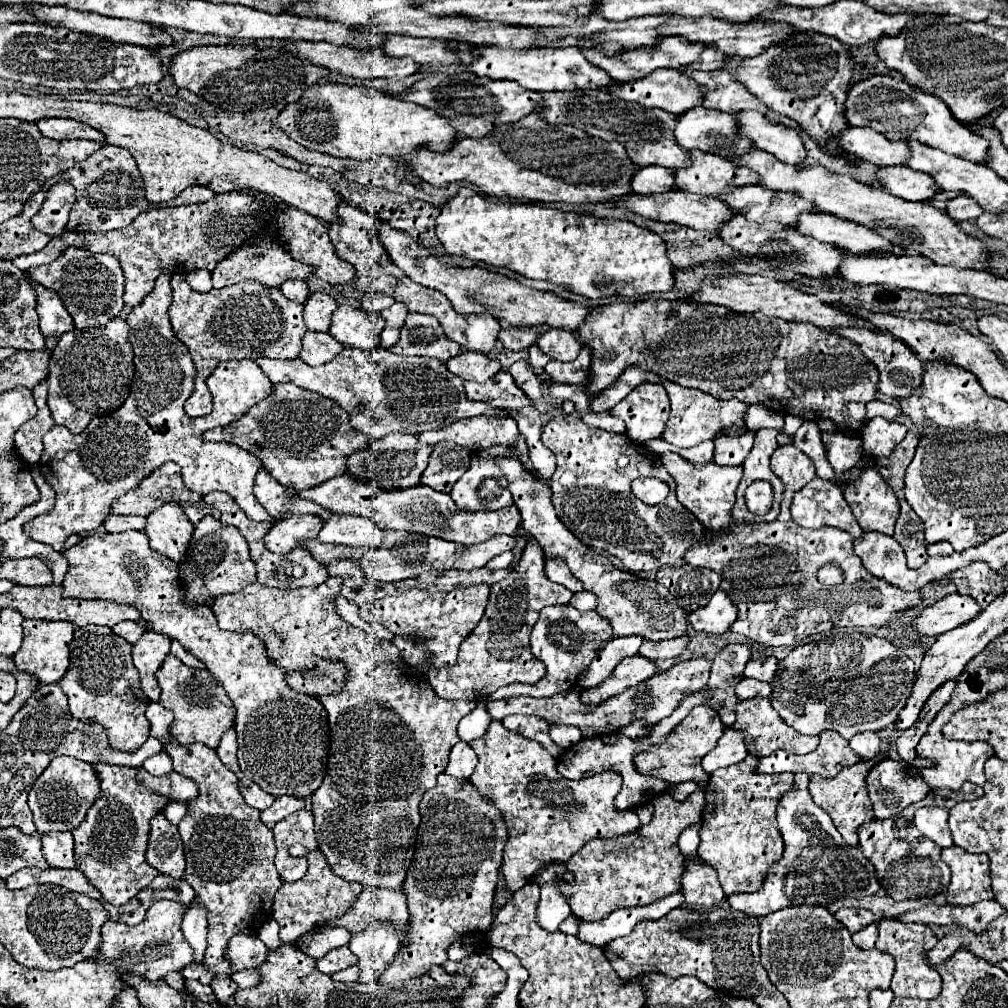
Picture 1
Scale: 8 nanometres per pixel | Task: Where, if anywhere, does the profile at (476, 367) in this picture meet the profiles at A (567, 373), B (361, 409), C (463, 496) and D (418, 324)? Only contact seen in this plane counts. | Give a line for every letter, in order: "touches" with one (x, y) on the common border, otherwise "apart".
A: apart
B: touches (452, 372)
C: apart
D: touches (454, 356)

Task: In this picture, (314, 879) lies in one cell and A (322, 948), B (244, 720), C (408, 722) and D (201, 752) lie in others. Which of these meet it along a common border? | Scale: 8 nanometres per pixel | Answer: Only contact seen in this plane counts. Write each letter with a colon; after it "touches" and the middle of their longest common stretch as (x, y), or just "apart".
A: touches (309, 931)
B: apart
C: touches (337, 874)
D: touches (273, 898)

